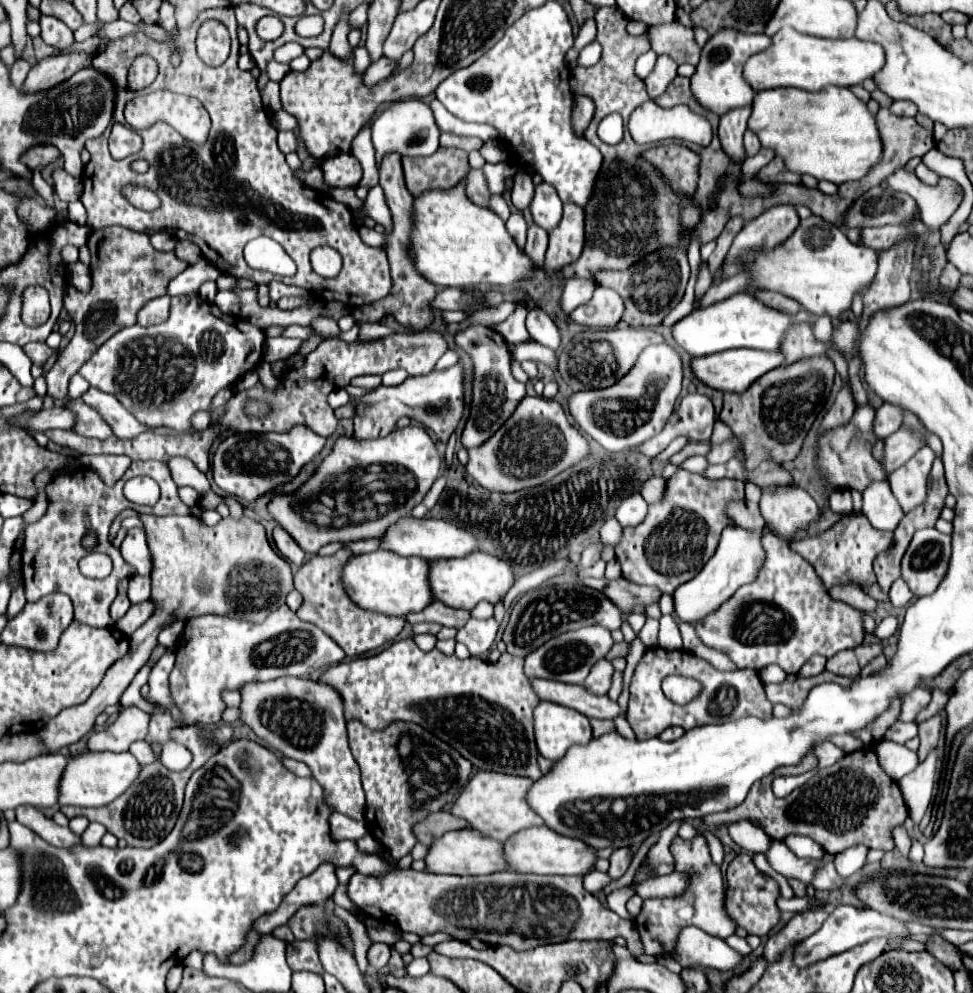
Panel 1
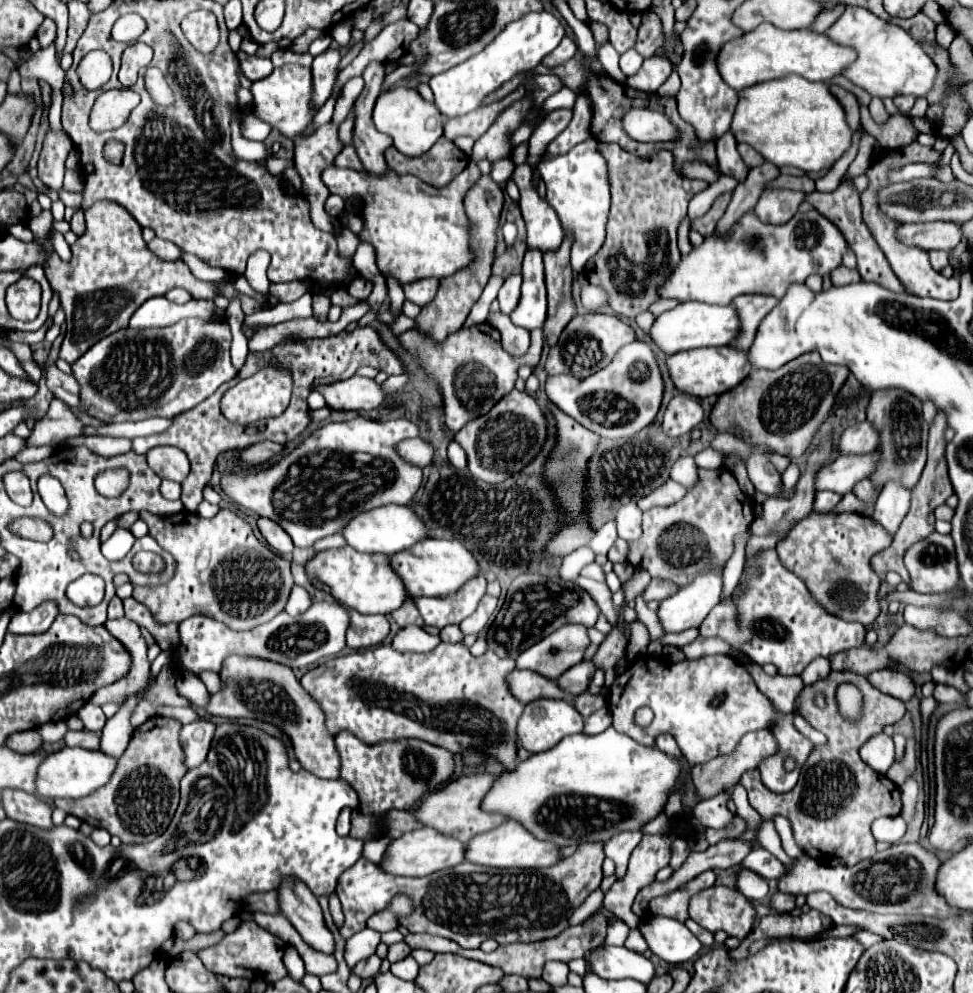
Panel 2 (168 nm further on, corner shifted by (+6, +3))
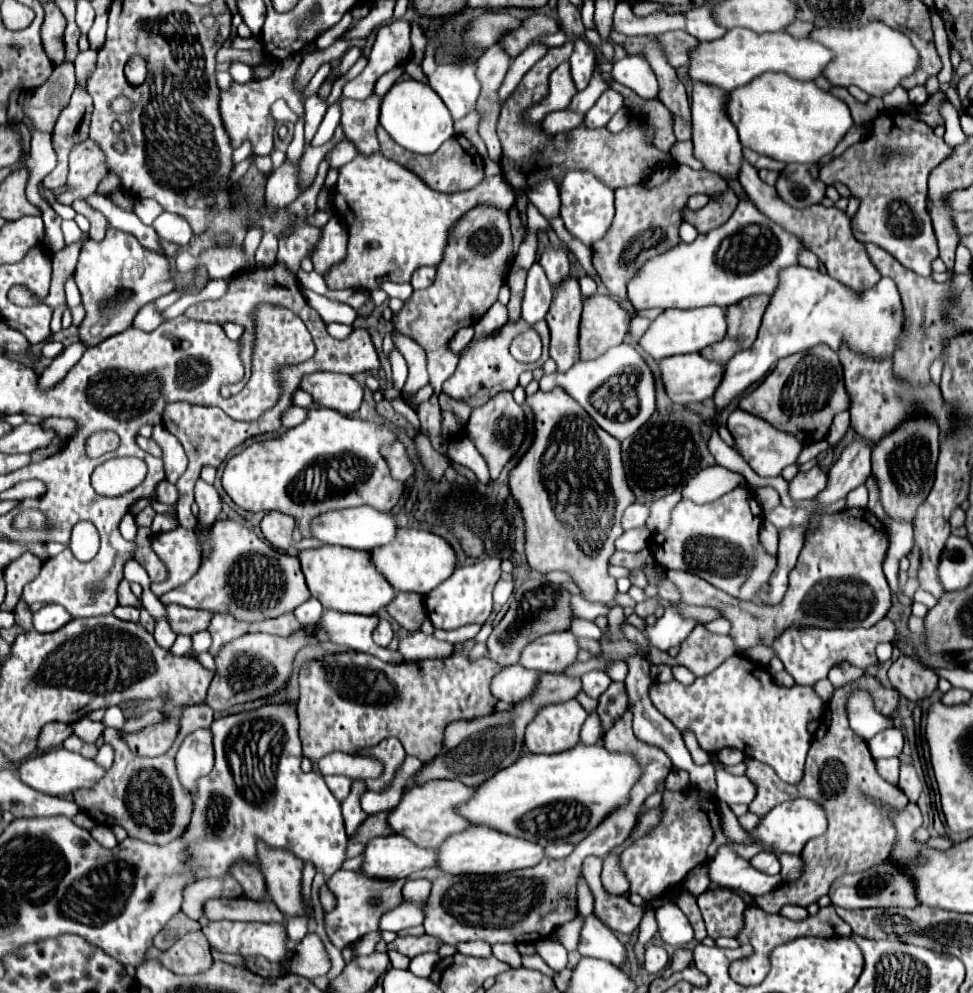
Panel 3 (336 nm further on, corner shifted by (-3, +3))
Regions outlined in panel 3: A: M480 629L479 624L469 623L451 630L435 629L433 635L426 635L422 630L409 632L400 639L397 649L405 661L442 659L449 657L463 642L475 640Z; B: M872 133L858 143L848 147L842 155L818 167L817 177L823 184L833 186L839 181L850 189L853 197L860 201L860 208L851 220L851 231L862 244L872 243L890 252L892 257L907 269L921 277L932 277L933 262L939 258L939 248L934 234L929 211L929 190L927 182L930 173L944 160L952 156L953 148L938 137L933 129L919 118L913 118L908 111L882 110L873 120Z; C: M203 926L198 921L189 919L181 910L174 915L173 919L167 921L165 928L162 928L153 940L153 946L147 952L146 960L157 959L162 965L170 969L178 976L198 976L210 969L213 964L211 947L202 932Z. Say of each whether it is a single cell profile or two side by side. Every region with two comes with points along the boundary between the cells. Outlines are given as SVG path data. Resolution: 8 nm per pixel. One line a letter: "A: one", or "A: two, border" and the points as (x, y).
A: two, border (432, 635), (444, 640), (456, 646)
B: one
C: two, border (200, 932), (188, 932), (165, 950), (160, 950), (153, 946)

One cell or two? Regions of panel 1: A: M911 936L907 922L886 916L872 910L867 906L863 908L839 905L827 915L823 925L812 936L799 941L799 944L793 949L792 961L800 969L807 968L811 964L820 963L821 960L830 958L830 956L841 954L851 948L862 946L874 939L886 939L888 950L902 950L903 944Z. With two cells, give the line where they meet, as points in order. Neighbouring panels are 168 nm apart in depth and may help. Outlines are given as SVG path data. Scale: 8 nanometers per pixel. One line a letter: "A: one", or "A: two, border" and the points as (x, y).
A: one

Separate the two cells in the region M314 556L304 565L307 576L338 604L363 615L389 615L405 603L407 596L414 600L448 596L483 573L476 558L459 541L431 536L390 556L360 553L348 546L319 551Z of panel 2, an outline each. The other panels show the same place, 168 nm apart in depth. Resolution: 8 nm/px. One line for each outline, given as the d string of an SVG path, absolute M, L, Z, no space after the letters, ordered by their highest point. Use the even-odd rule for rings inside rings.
M429 536L417 542L412 548L389 556L396 575L404 582L408 597L414 600L422 597L445 597L460 589L461 585L480 576L482 569L472 553L459 541Z
M346 546L319 551L314 556L304 565L307 576L344 608L354 609L363 615L386 616L399 609L407 599L404 582L396 575L387 555L360 553Z

